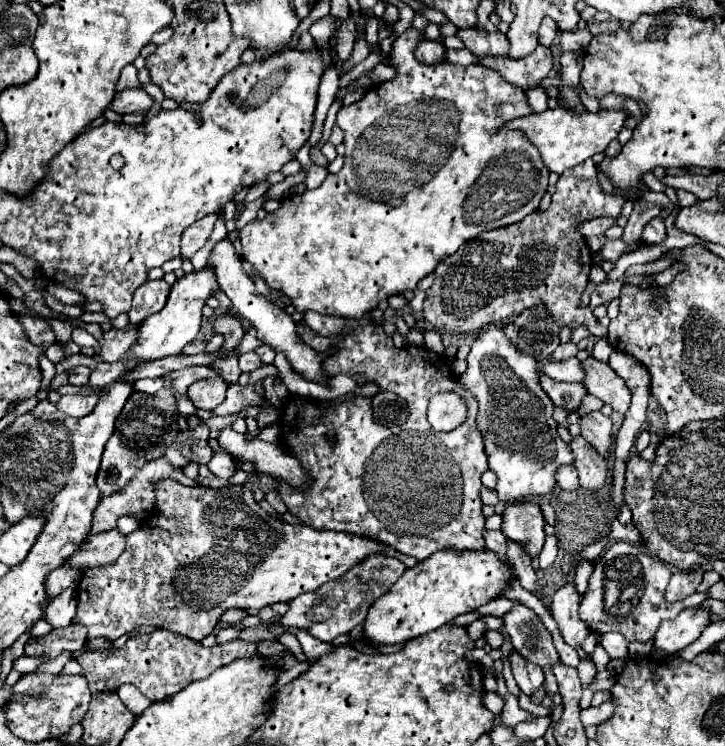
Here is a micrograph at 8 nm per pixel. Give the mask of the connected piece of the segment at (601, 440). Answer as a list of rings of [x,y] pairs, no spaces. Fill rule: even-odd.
[[[578,412],[578,416],[580,434],[606,458],[612,442],[612,420],[602,412]]]

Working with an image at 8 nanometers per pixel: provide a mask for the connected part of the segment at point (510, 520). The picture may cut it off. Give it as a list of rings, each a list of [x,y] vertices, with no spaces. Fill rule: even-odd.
[[[538,502],[508,504],[502,514],[502,532],[522,544],[530,556],[540,554],[544,546],[544,516]]]

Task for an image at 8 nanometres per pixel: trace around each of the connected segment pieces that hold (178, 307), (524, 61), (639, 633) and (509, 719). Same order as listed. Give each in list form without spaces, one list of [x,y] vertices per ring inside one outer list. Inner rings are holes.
[[[204,268],[200,272],[190,272],[172,286],[172,292],[168,296],[166,306],[160,314],[148,316],[142,326],[138,328],[138,340],[130,352],[126,352],[124,360],[142,360],[142,362],[154,362],[172,354],[180,354],[182,348],[188,342],[194,342],[200,332],[200,318],[202,318],[202,306],[206,298],[210,298],[218,290],[218,282],[214,278],[214,272],[210,268]]]
[[[538,46],[530,56],[524,58],[506,58],[506,56],[486,56],[478,58],[478,62],[486,68],[500,72],[510,84],[516,84],[522,90],[538,86],[542,78],[552,70],[552,52],[546,46]]]
[[[616,542],[602,554],[590,576],[588,592],[580,602],[580,618],[598,634],[620,632],[628,642],[648,642],[656,634],[662,620],[676,618],[684,608],[700,606],[708,598],[706,592],[694,592],[686,600],[666,602],[664,588],[668,586],[670,576],[672,568],[662,564],[658,558],[648,556],[644,550],[640,550],[640,546]]]
[[[496,660],[496,664],[494,664],[494,672],[498,674],[498,694],[502,694],[502,696],[506,698],[506,706],[504,706],[504,710],[502,710],[500,726],[514,728],[518,722],[530,720],[532,714],[526,712],[526,710],[522,710],[522,708],[518,706],[518,700],[506,690],[506,682],[504,682],[504,678],[502,678],[502,662],[500,662],[500,660]]]

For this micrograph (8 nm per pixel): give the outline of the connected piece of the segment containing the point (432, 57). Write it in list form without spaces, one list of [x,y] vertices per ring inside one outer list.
[[[422,40],[416,48],[416,60],[422,62],[422,64],[438,64],[438,62],[444,62],[444,44],[438,44],[438,42],[430,42],[430,40]]]

